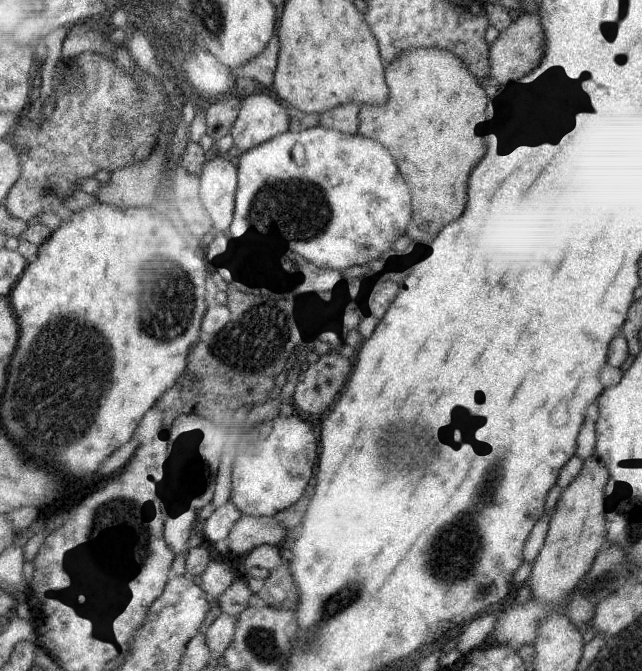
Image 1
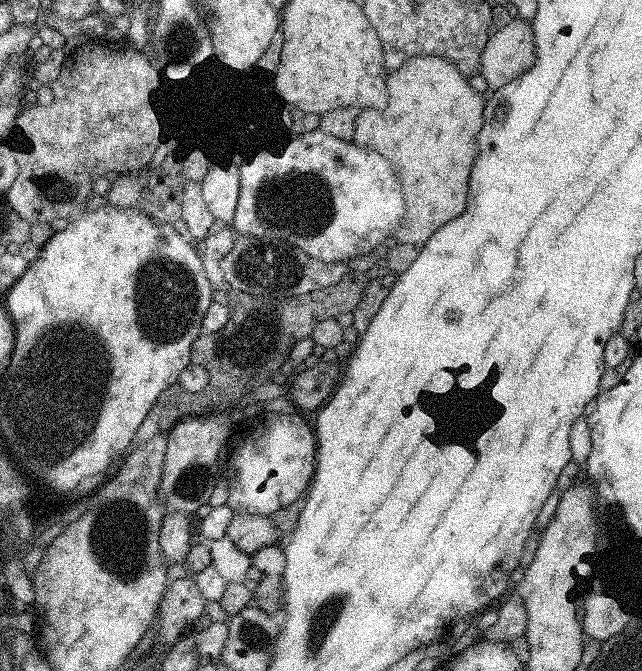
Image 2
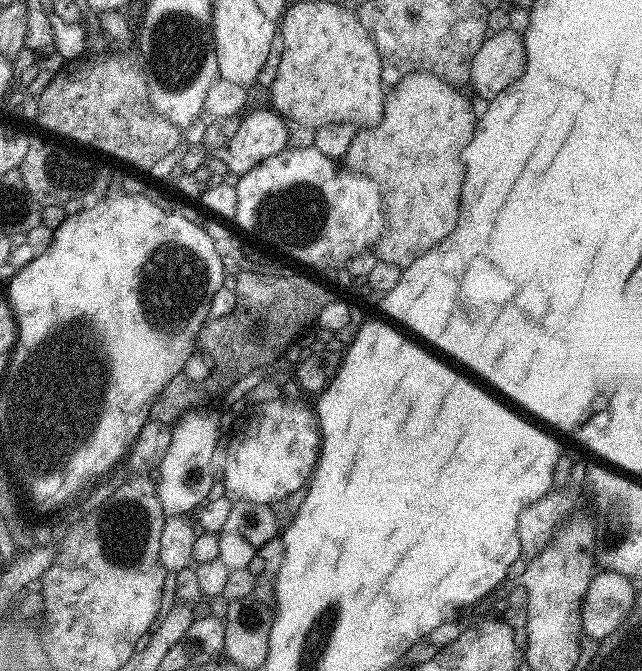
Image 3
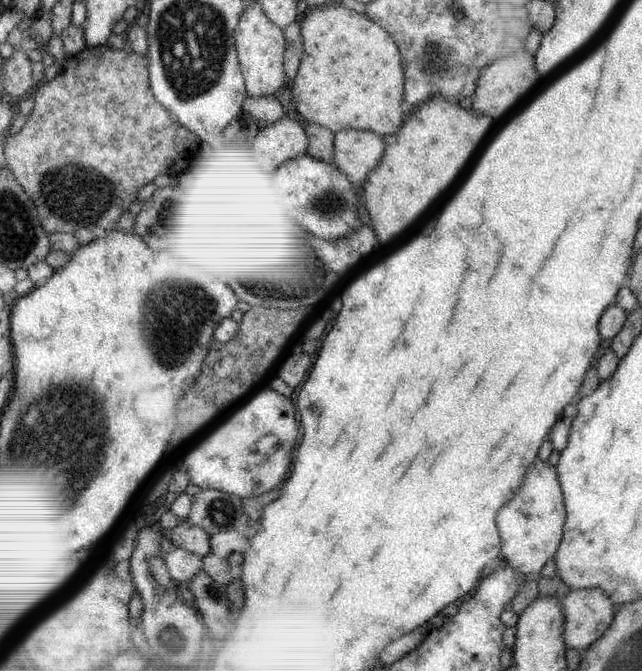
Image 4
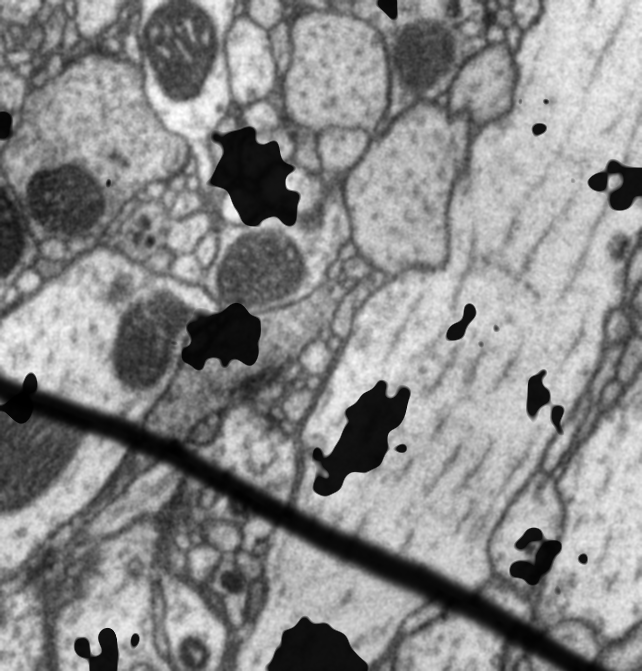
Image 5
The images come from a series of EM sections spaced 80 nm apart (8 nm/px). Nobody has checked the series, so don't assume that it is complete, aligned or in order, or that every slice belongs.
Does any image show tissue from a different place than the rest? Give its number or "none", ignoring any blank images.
none

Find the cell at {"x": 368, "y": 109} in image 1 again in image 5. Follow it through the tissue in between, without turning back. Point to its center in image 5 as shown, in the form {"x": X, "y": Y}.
{"x": 399, "y": 193}

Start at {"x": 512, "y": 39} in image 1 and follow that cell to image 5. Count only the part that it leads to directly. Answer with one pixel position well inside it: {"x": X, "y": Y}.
{"x": 483, "y": 86}

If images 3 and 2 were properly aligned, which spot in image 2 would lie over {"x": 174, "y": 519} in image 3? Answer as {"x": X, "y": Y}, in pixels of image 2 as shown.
{"x": 170, "y": 526}

